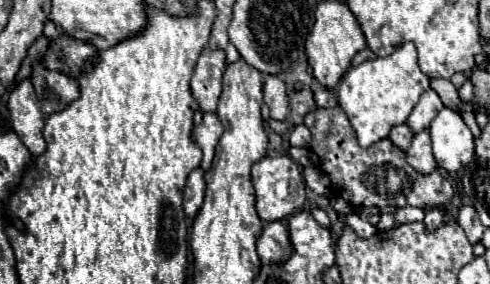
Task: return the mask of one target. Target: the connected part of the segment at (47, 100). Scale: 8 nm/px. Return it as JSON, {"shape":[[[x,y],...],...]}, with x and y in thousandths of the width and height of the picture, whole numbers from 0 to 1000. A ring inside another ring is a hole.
{"shape":[[[82,222],[69,229],[65,292],[73,306],[90,412],[102,412],[102,398],[122,398],[127,384],[135,384],[135,370],[163,342],[163,313],[151,278],[118,250],[98,250]]]}

